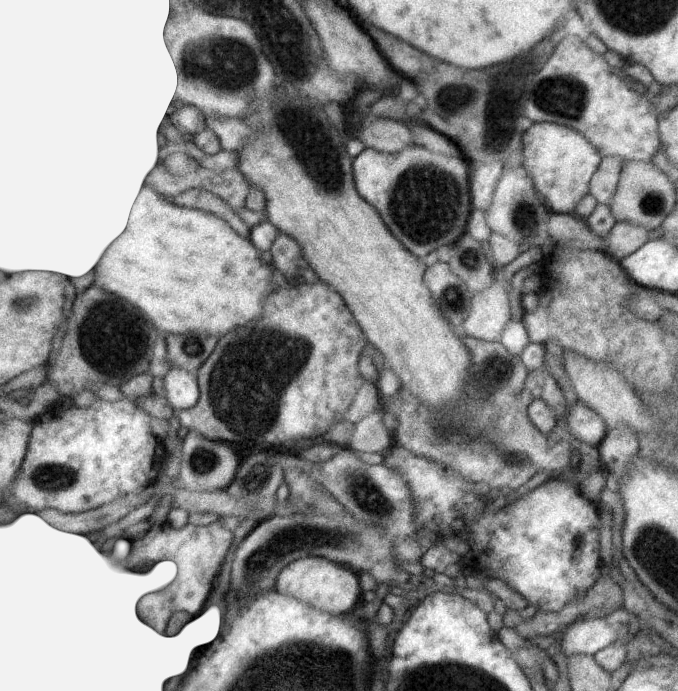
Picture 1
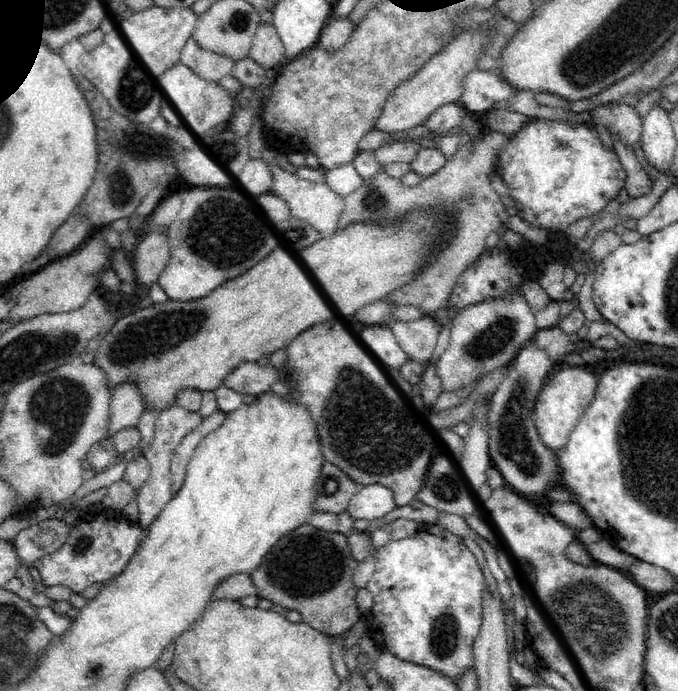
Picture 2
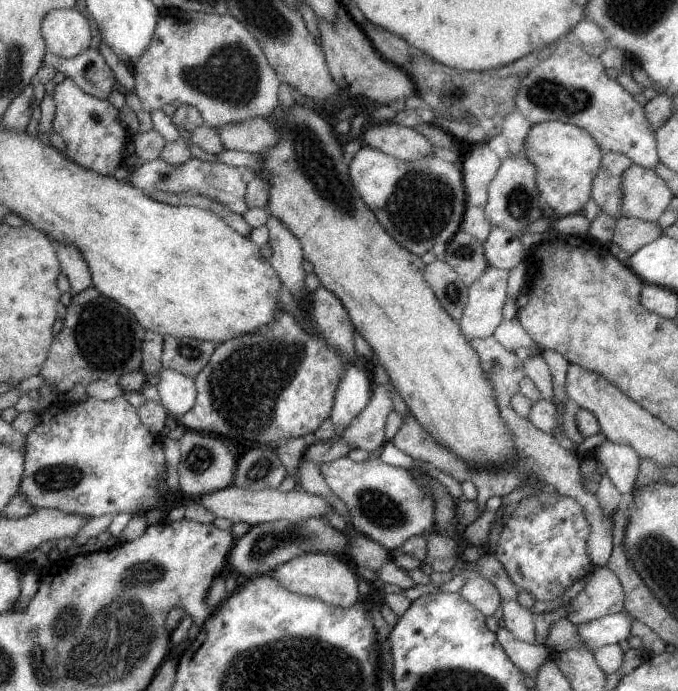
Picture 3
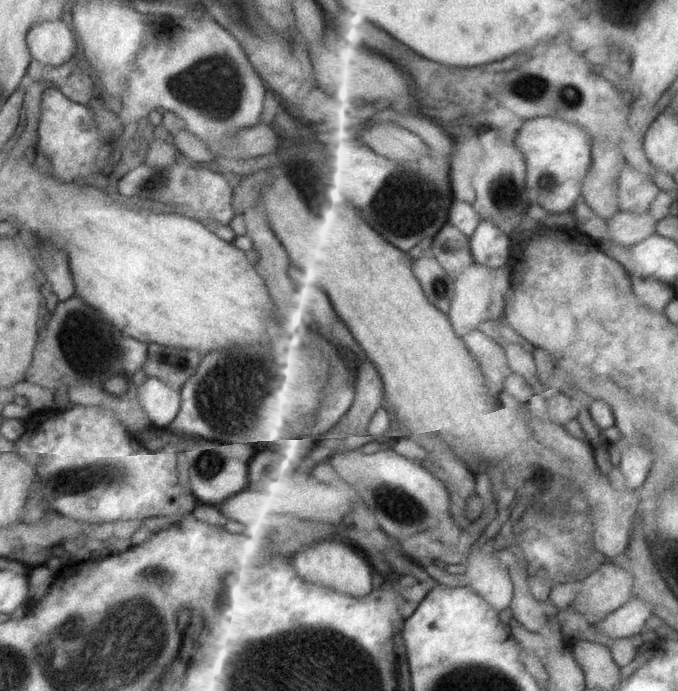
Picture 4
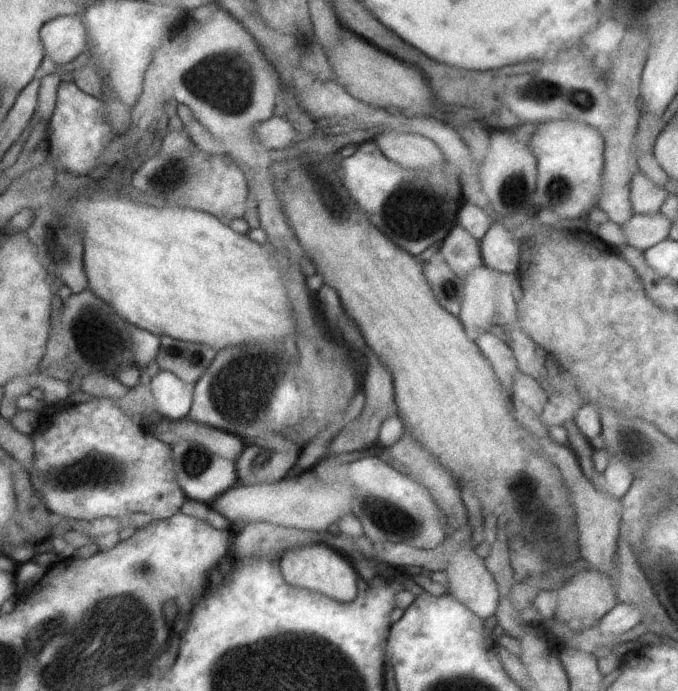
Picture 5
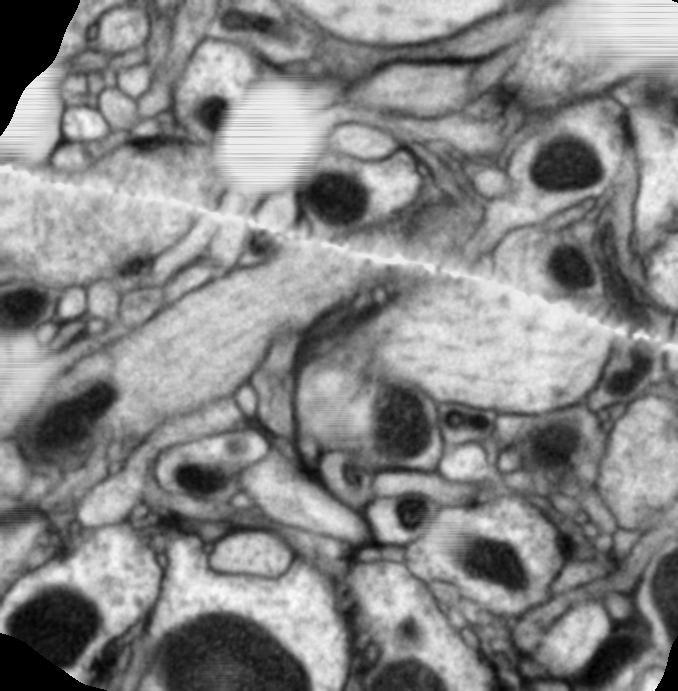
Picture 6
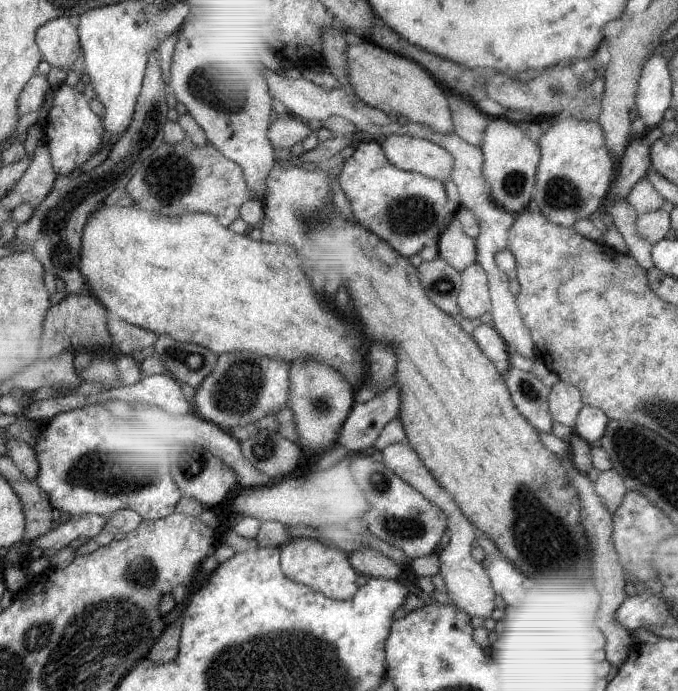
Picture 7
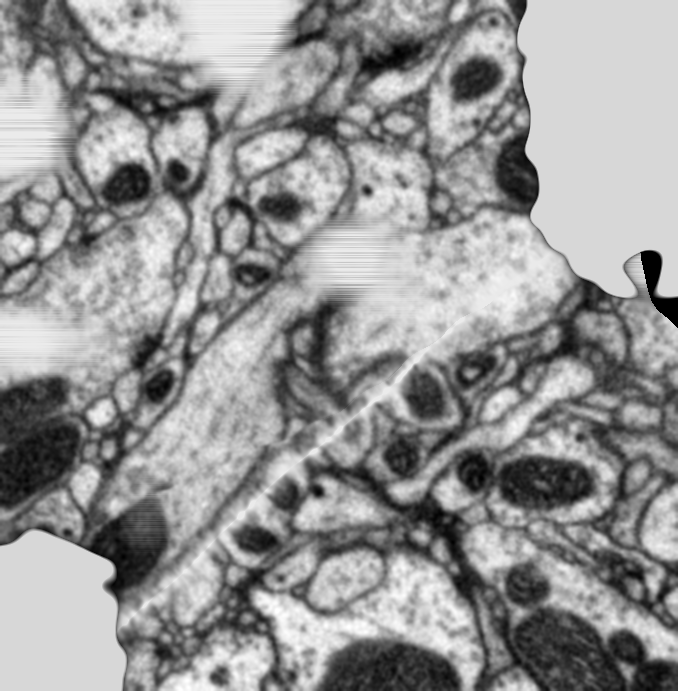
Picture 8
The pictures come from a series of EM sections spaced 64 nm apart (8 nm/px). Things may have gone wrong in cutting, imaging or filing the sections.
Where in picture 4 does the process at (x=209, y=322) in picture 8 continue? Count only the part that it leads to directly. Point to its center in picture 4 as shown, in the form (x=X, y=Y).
(x=492, y=359)

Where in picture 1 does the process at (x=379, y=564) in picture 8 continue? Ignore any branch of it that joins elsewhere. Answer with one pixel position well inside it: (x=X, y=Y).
(x=329, y=588)

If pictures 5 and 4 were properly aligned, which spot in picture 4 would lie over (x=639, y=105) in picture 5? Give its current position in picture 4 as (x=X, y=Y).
(x=627, y=101)

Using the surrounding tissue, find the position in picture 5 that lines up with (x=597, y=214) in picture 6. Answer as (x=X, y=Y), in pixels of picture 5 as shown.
(x=170, y=116)

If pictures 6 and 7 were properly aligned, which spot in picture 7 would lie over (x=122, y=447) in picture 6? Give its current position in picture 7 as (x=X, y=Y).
(x=482, y=529)

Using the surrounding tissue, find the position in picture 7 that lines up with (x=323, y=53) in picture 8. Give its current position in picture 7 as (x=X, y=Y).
(x=369, y=63)

